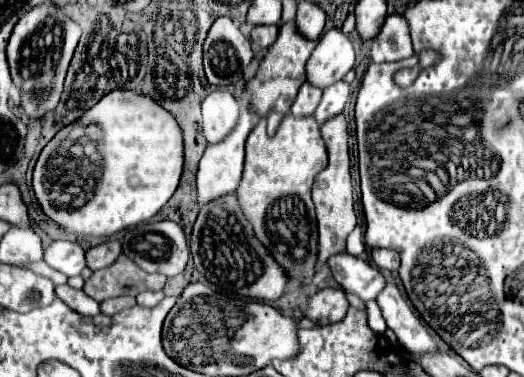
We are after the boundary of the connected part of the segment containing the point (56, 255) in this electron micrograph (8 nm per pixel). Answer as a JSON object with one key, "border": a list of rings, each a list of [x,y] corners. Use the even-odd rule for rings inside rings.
{"border":[[[56,240],[44,250],[44,262],[66,276],[78,276],[86,266],[84,248],[78,242]]]}

